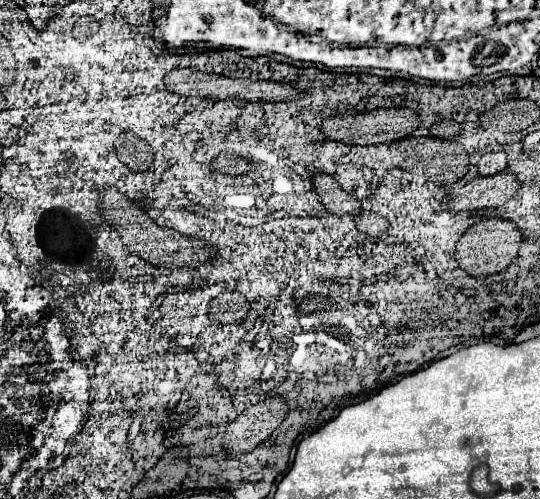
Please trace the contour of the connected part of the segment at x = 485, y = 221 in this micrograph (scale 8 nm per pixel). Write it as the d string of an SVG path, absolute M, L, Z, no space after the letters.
M492 207L468 211L468 231L456 243L456 263L464 267L466 275L484 277L492 275L492 271L504 271L506 277L508 267L520 267L520 251L524 251L520 231L516 231L516 223L508 223L508 215L500 215L500 207L496 207L496 215L492 215Z

